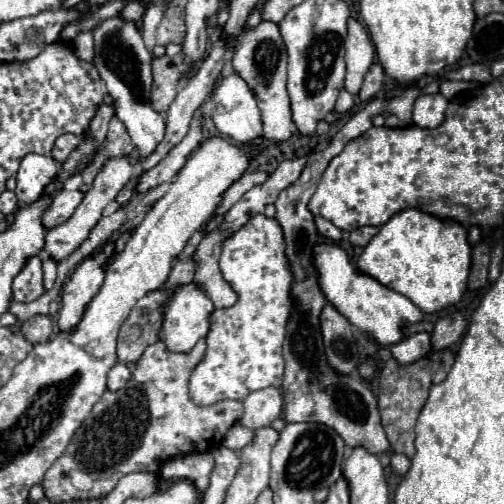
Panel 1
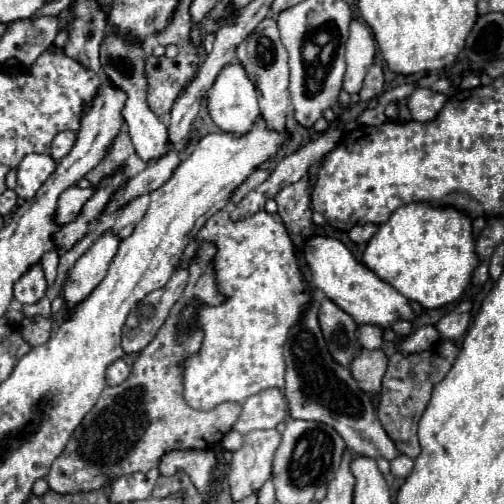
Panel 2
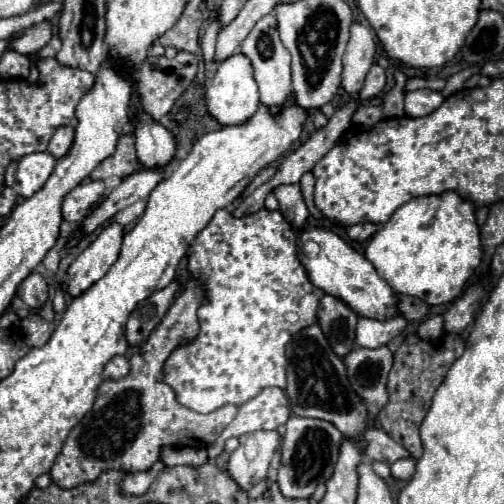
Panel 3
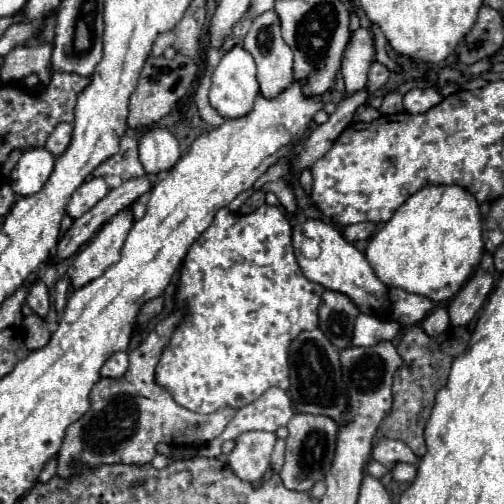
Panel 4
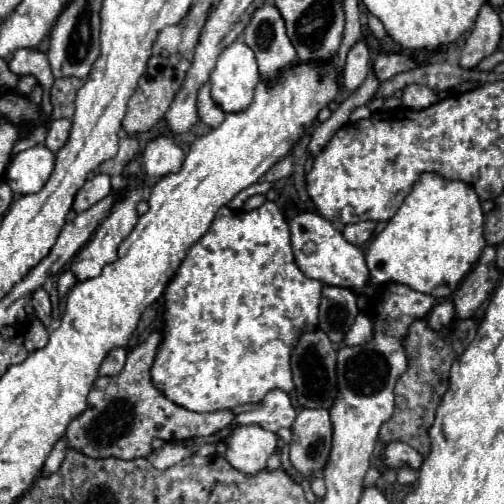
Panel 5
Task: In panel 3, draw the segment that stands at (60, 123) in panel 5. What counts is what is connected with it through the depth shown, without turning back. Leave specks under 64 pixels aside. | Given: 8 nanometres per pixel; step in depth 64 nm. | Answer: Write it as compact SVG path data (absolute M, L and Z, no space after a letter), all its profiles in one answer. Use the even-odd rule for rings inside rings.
M60 126L60 128L54 132L54 136L52 136L50 144L48 144L48 152L50 152L54 158L60 158L60 156L64 156L64 154L70 150L72 140L74 140L74 128L72 128L72 126Z

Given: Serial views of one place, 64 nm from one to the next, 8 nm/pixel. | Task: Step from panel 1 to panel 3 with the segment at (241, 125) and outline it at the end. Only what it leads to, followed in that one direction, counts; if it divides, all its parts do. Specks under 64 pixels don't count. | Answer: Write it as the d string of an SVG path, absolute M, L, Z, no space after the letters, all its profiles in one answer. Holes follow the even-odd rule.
M238 52L220 62L220 70L216 72L212 84L206 88L206 104L208 104L208 112L222 126L242 124L256 112L260 100L258 100L258 86L254 80L254 68L252 68L252 62L248 60L248 56Z

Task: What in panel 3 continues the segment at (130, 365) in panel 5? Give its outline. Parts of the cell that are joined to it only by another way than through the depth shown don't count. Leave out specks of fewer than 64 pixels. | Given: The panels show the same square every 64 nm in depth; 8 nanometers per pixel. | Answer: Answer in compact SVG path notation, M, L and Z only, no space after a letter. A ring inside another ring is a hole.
M190 280L150 338L130 356L128 376L116 382L102 382L98 386L92 412L88 412L82 422L70 430L62 452L50 468L52 482L62 488L72 488L76 484L96 480L96 476L108 468L120 468L126 472L148 470L158 460L162 446L204 448L212 444L234 420L238 412L236 406L226 404L210 414L198 414L178 404L174 390L162 382L160 370L168 354L180 342L194 338L198 332L196 310L200 304L204 304L204 290L198 280Z

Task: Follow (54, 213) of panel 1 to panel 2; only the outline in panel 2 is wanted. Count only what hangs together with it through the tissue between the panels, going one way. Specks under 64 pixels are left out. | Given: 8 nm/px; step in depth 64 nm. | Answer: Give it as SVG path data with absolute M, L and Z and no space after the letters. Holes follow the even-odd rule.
M72 186L66 192L62 192L60 200L58 200L58 210L56 210L56 222L68 224L72 220L76 220L76 216L82 212L84 204L92 198L92 194L96 192L94 186Z

